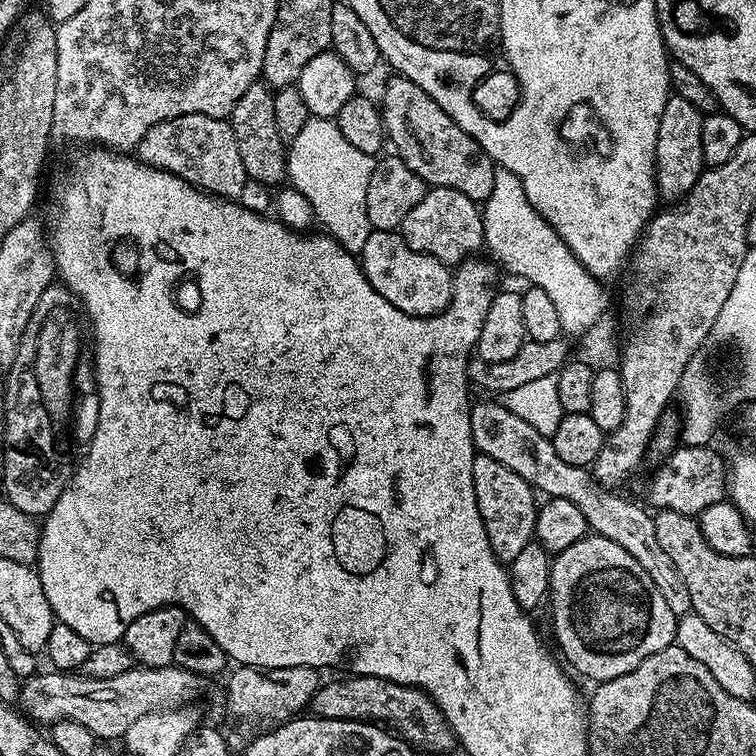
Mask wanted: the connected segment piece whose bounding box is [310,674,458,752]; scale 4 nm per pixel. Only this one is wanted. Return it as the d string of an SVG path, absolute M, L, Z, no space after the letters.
M349 675L348 680L332 680L321 683L320 689L312 696L310 705L311 715L321 716L327 720L363 720L365 722L379 722L387 726L400 739L408 741L413 749L424 752L448 752L453 747L457 747L458 741L456 735L450 730L442 710L428 697L426 692L420 688L412 688L408 684L399 684L390 682L382 678L373 676Z

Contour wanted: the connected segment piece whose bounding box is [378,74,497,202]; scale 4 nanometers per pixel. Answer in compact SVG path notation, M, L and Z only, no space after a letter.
M392 74L384 88L384 97L379 97L378 103L380 117L384 120L384 134L391 147L392 144L396 147L393 148L395 155L406 162L406 166L410 166L410 170L414 170L414 174L418 174L425 185L458 190L466 194L466 198L477 202L490 198L497 174L491 158L484 153L482 146L478 146L478 142L474 142L474 138L470 138L470 134L466 134L466 130L462 130L462 126L458 126L458 122L454 122L454 118L450 118L446 110L442 110L442 106L438 106L438 102L434 102L434 98L430 98L430 94L426 94L426 90L422 90L422 86L410 82L405 76Z

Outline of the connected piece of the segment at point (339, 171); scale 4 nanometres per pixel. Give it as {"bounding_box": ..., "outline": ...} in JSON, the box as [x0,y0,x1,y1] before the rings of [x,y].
{"bounding_box":[287,118,376,254],"outline":[[[310,118],[306,126],[287,145],[287,183],[310,202],[317,225],[321,224],[327,235],[335,238],[347,252],[359,254],[366,246],[366,238],[374,230],[366,214],[366,190],[370,186],[376,160],[370,154],[362,154],[338,130],[335,119]]]}

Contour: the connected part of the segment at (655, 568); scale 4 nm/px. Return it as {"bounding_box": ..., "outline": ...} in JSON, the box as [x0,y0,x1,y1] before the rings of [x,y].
{"bounding_box":[470,399,692,617],"outline":[[[484,399],[488,400],[480,400],[477,404],[475,401],[470,407],[470,434],[477,453],[494,458],[494,462],[502,462],[502,466],[510,466],[510,470],[514,470],[514,474],[518,474],[518,478],[525,480],[537,493],[545,492],[545,497],[566,498],[574,502],[574,506],[582,510],[589,529],[595,535],[618,542],[618,546],[625,548],[636,559],[638,566],[642,566],[642,570],[654,578],[654,586],[658,586],[666,606],[670,606],[676,617],[689,615],[692,612],[690,590],[686,590],[686,582],[682,582],[674,562],[670,562],[670,554],[658,546],[658,530],[653,513],[643,503],[635,504],[619,496],[619,491],[597,483],[588,468],[562,462],[549,437],[542,435],[530,422],[518,418],[518,414],[510,414],[503,402],[496,401],[495,404],[492,401],[495,399]]]}

